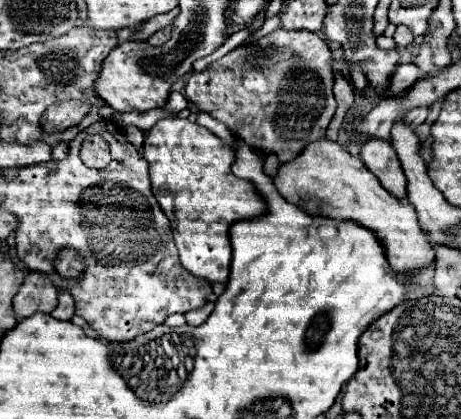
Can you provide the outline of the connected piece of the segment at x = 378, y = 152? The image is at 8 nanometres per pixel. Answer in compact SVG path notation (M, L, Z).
M369 139L369 143L361 145L361 159L373 171L373 175L379 177L381 185L391 191L391 195L397 199L407 197L407 179L389 141Z

